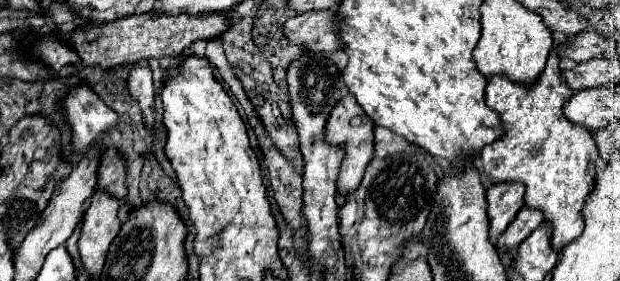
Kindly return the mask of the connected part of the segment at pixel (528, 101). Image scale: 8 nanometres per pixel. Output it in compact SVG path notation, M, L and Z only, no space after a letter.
M552 52L548 56L546 68L538 76L536 82L520 84L520 82L514 82L514 80L500 74L500 76L492 76L490 82L488 82L488 88L486 88L486 104L502 116L502 124L504 124L506 134L502 136L502 140L496 140L494 144L484 146L484 150L480 154L482 164L484 164L484 172L488 174L492 184L514 180L514 182L522 182L526 186L524 202L526 202L526 206L542 210L544 220L552 222L552 226L554 226L552 246L556 250L566 246L566 242L574 240L580 234L580 230L584 230L582 206L584 206L586 194L594 186L596 162L598 162L598 148L594 144L590 130L584 128L582 124L572 124L562 112L564 104L572 98L572 94L574 92L562 80L560 58L558 58L556 52Z

